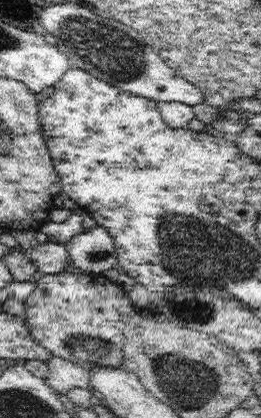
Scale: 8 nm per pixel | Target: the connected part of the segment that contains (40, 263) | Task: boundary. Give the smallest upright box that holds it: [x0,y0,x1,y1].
[24,242,70,274]

